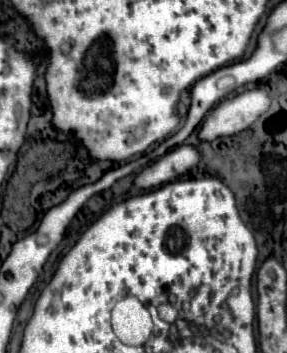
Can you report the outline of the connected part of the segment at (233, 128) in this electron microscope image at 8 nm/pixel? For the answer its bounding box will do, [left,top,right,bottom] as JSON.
[199,88,269,142]

